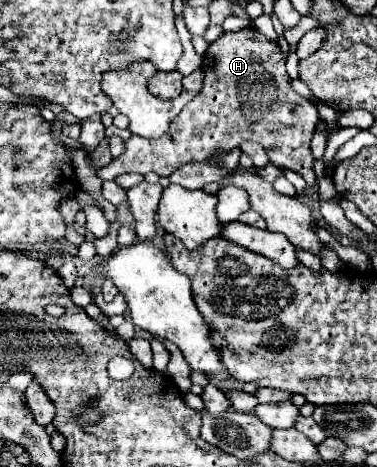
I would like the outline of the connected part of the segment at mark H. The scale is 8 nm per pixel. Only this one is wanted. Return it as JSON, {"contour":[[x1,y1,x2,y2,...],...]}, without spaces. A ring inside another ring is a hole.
{"contour":[[253,27,237,33,223,33,203,55,203,69,205,81,201,93,187,103,177,117,179,123,175,125,173,137,175,157,197,157,195,161,207,161,215,149,231,151,243,141,257,141,267,151,273,165,295,171,313,185,311,139,319,113,313,103,289,87,285,57,279,47]]}

